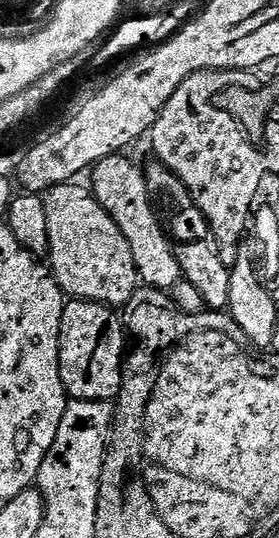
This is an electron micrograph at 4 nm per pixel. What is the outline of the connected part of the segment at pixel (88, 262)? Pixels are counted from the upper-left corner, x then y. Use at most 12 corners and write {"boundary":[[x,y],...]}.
{"boundary":[[92,191],[44,193],[47,262],[72,299],[121,308],[131,246]]}

